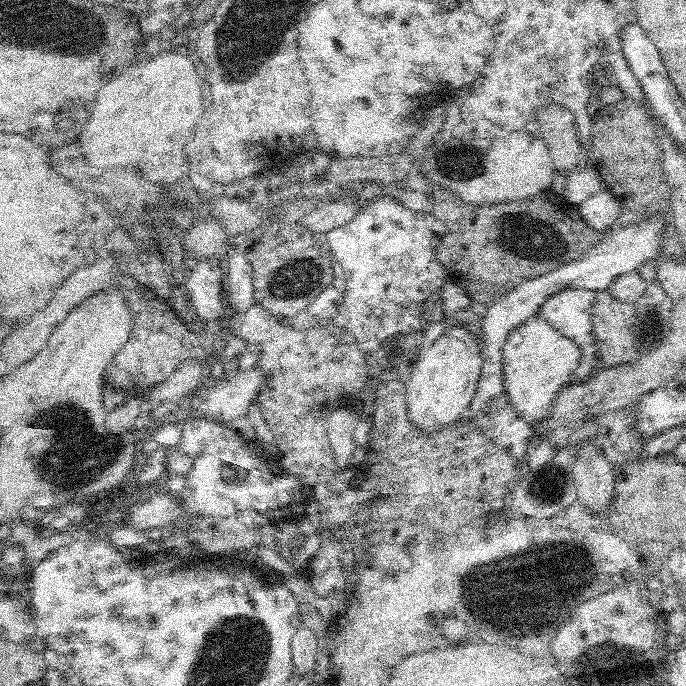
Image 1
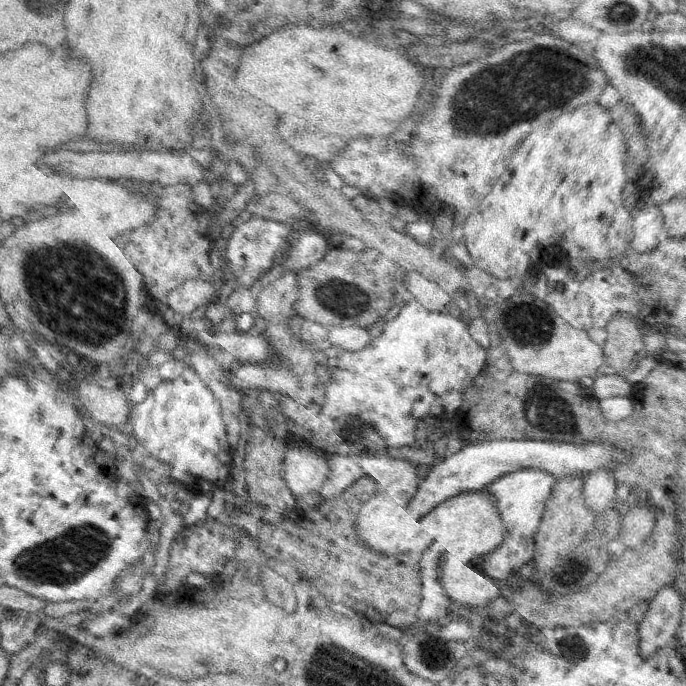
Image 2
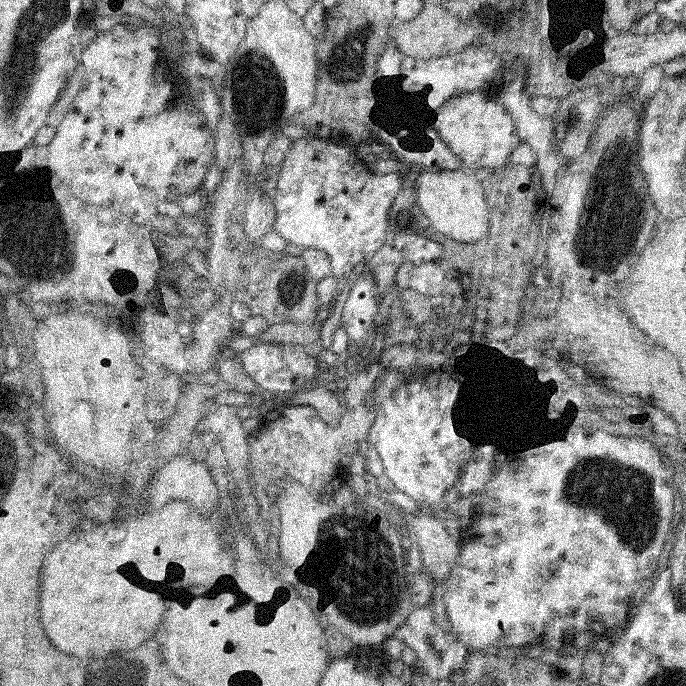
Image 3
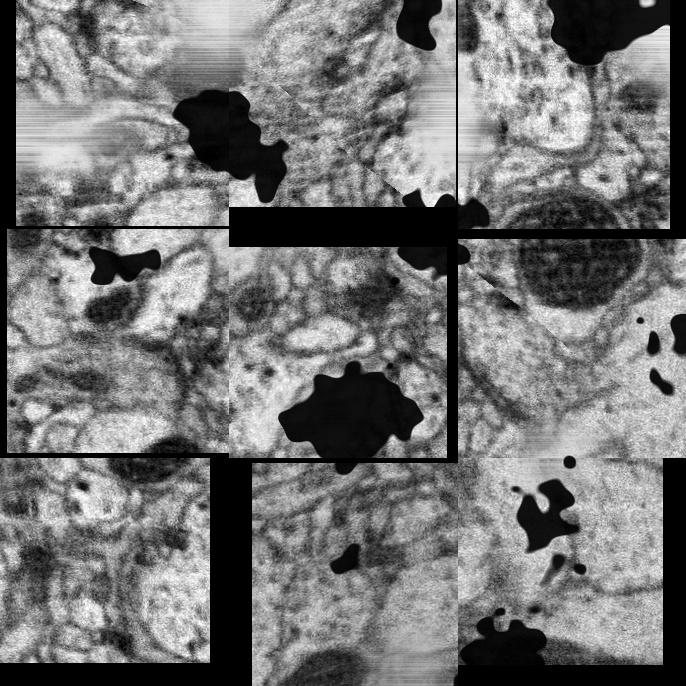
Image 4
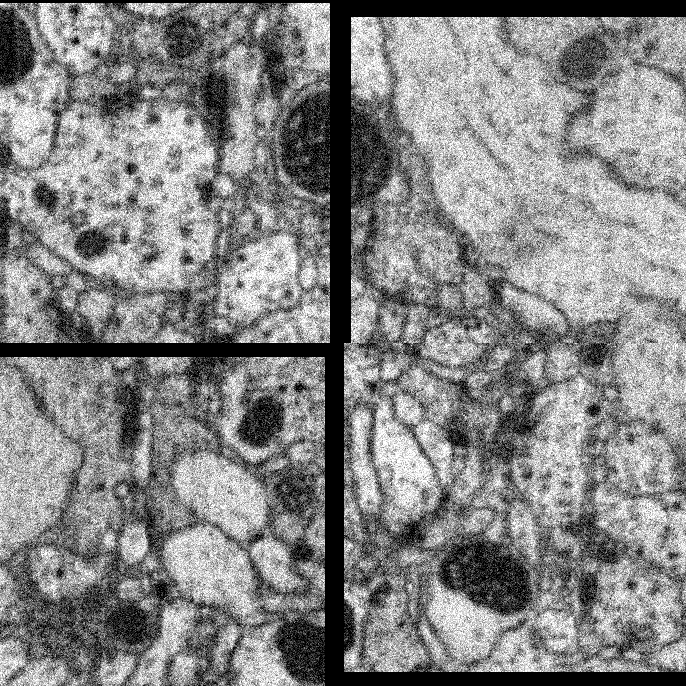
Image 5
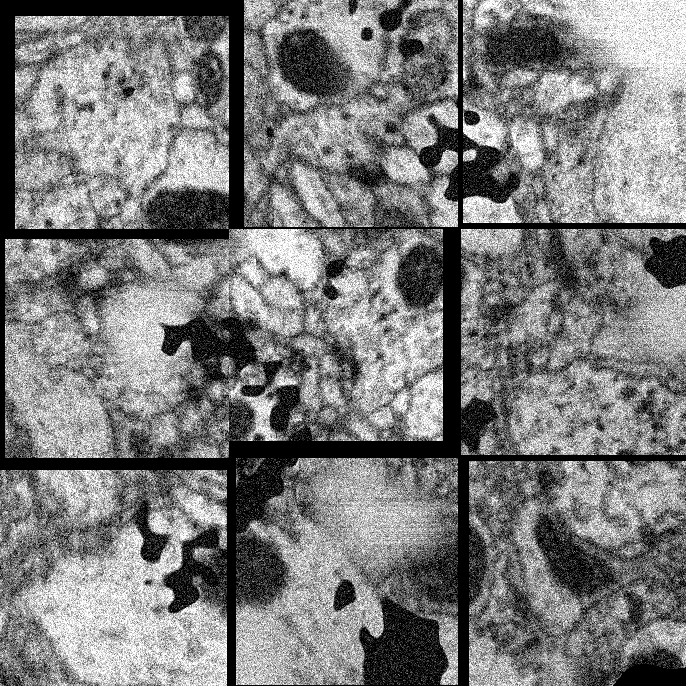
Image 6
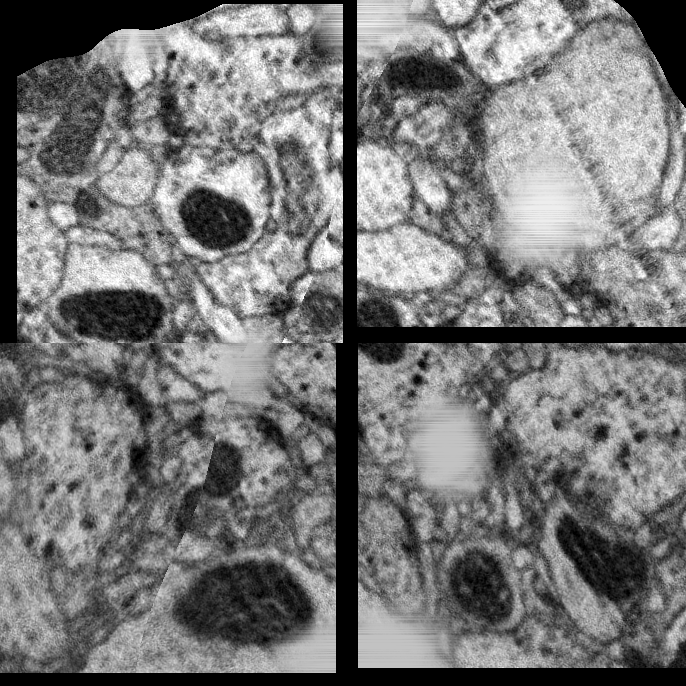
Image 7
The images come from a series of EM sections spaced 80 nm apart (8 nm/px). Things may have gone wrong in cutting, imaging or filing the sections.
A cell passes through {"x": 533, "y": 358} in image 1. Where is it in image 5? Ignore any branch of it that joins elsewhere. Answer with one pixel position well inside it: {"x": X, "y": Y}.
{"x": 209, "y": 569}

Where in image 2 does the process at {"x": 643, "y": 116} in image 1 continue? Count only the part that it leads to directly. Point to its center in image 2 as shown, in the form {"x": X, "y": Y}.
{"x": 502, "y": 402}

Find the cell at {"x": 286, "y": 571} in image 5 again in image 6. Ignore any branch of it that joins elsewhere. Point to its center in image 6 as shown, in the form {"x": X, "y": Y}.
{"x": 399, "y": 164}

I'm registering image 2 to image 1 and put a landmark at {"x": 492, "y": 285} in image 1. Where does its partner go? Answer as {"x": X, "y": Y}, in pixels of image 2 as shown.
{"x": 482, "y": 438}

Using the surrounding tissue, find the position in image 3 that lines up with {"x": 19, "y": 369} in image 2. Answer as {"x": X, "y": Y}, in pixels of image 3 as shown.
{"x": 440, "y": 623}

